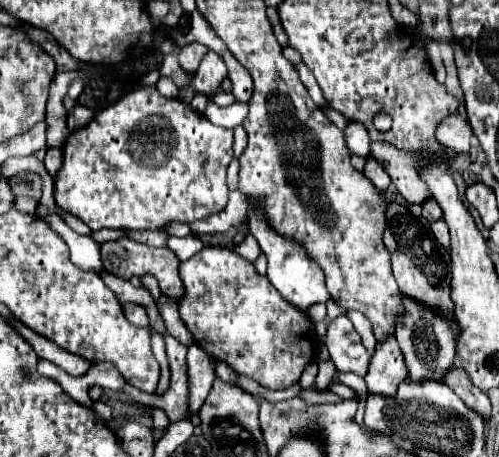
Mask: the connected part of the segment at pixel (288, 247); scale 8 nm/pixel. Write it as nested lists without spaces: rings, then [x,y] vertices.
[[[249,199],[249,228],[251,228],[253,236],[257,238],[261,250],[265,252],[267,260],[269,260],[269,264],[267,264],[269,282],[283,294],[283,298],[287,302],[291,302],[293,306],[297,306],[301,310],[307,310],[309,306],[313,306],[317,302],[327,302],[329,300],[329,292],[327,292],[327,286],[325,286],[323,270],[317,266],[317,262],[307,254],[307,250],[299,242],[279,234],[267,222],[267,216],[263,214],[262,207],[263,204],[259,199]]]

